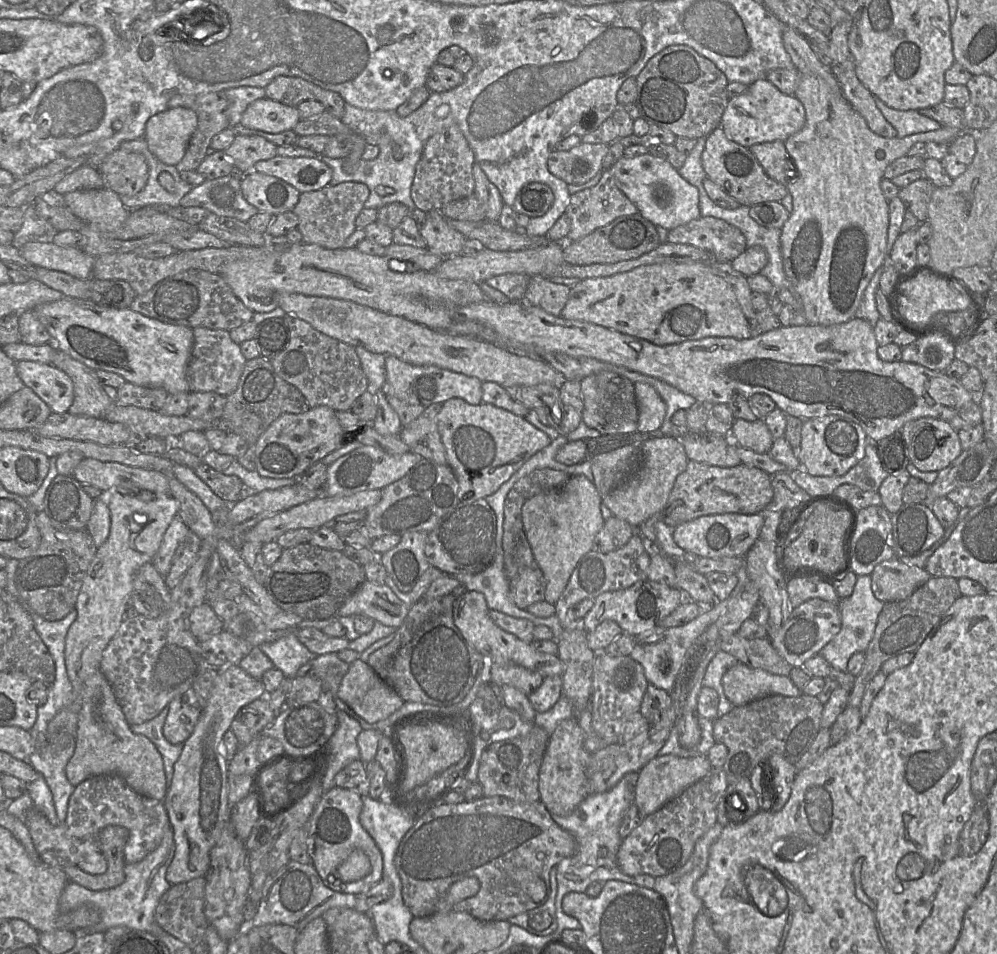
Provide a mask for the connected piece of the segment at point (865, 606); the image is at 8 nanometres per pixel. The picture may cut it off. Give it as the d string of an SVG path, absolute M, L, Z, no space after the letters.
M871 575L858 576L853 593L839 602L842 619L841 630L818 653L831 666L841 671L847 671L848 661L854 653L866 651L874 636L878 616L885 605L885 602L875 597L871 583Z

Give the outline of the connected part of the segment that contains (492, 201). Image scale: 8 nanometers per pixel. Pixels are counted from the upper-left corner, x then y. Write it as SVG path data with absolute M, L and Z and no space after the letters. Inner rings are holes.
M478 163L473 164L474 195L480 202L486 220L497 222L504 205L498 188L492 184Z

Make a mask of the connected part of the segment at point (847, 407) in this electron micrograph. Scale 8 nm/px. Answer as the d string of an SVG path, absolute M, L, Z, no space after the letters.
M525 301L510 302L506 304L479 302L457 308L455 311L455 321L452 324L450 331L445 332L462 336L477 337L490 343L498 343L506 347L513 348L514 350L524 350L524 352L528 354L539 357L542 357L542 355L547 353L560 352L577 359L594 358L599 361L612 363L625 367L631 371L657 378L675 387L681 392L693 396L697 401L707 401L712 404L728 404L736 396L743 396L744 398L749 399L755 394L765 394L771 397L777 408L779 408L787 416L794 416L801 419L821 418L828 415L843 416L859 424L869 440L876 442L896 432L900 432L902 427L907 422L919 418L930 417L949 422L966 404L977 400L976 395L969 392L961 384L960 380L947 376L945 372L930 370L919 364L903 362L902 360L897 362L886 362L881 360L877 353L879 346L875 338L873 326L867 320L856 317L845 323L830 326L810 324L788 327L780 326L777 329L749 339L738 340L730 337L706 337L699 340L691 340L677 344L659 346L643 338L628 335L593 323L580 320L569 320L560 316L551 315L539 307L527 304Z

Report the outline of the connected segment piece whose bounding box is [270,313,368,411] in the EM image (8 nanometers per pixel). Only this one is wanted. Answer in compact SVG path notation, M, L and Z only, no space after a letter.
M285 313L284 321L289 330L289 339L285 347L270 359L275 372L303 394L310 408L327 406L335 411L351 411L355 400L368 389L368 379L355 347L319 332L309 323L292 314Z

